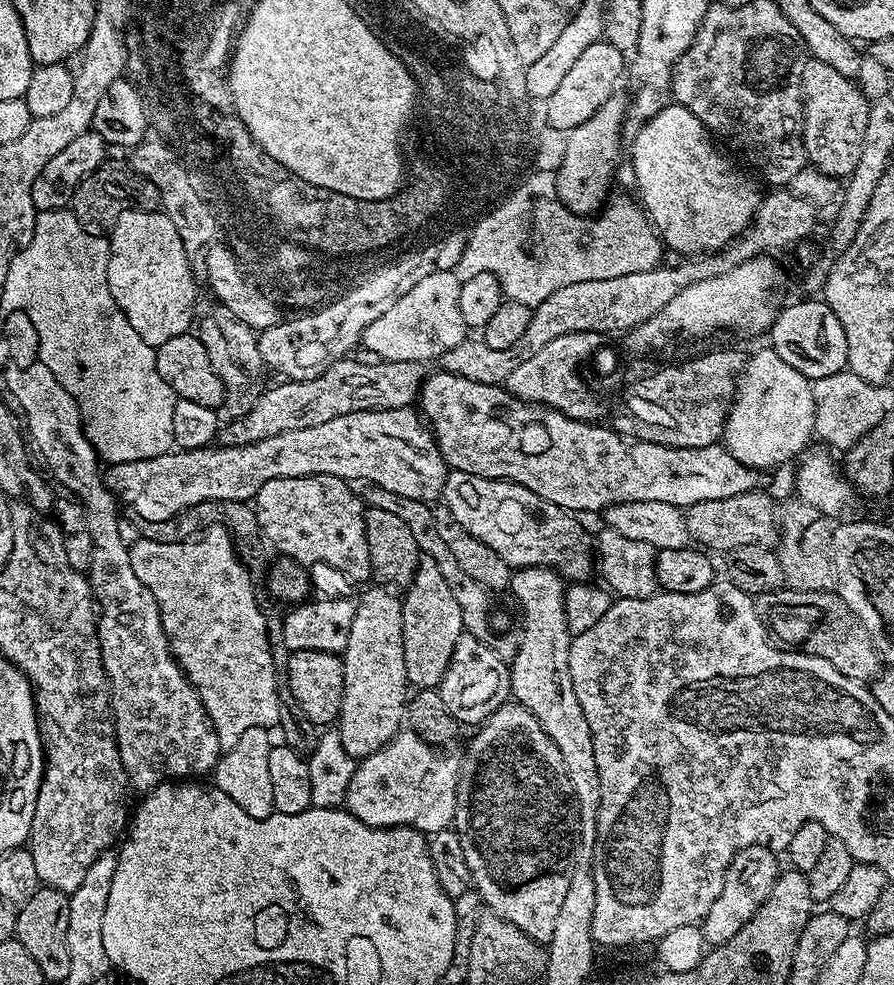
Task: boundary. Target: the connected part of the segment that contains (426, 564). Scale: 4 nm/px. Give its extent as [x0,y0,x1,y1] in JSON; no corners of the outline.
[402,555,465,689]

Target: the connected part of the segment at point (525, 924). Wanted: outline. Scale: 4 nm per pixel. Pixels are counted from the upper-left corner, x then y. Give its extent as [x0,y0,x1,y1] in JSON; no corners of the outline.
[454,702,578,941]

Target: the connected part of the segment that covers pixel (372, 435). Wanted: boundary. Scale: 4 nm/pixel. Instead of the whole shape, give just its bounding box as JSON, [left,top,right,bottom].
[106,407,450,522]

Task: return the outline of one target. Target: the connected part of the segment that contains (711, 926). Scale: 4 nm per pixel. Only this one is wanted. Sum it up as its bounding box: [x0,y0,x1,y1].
[702,844,782,945]

